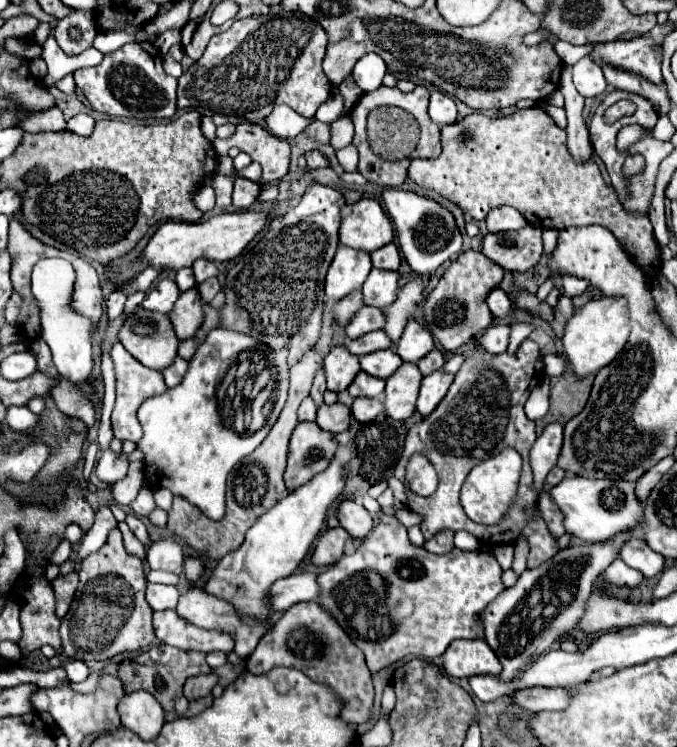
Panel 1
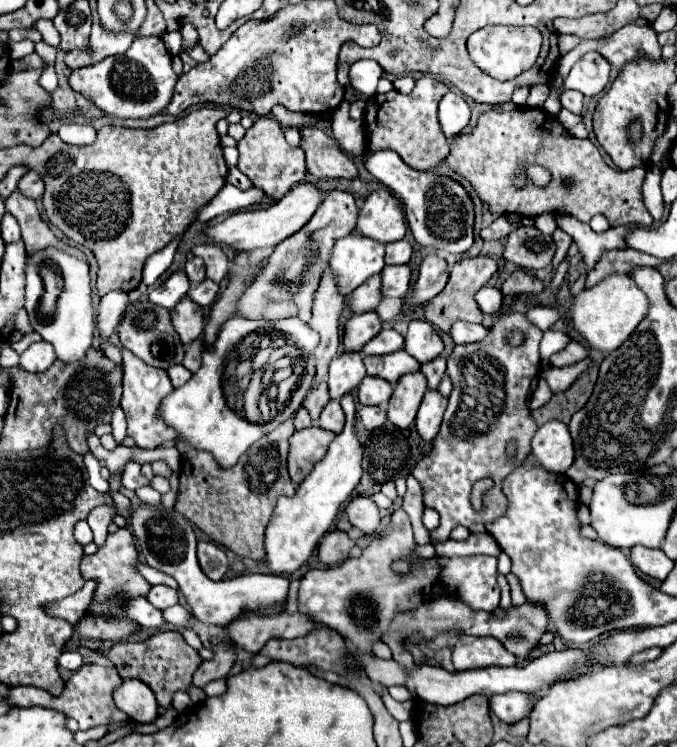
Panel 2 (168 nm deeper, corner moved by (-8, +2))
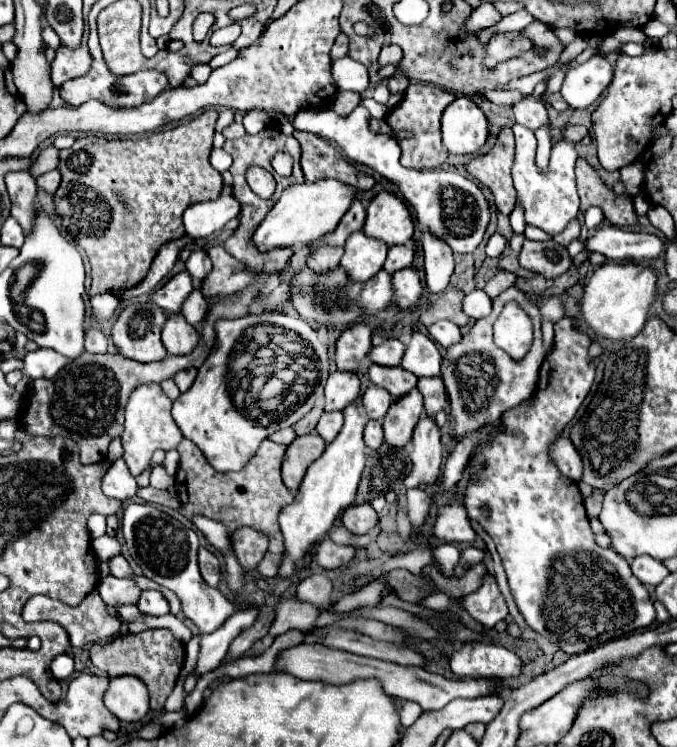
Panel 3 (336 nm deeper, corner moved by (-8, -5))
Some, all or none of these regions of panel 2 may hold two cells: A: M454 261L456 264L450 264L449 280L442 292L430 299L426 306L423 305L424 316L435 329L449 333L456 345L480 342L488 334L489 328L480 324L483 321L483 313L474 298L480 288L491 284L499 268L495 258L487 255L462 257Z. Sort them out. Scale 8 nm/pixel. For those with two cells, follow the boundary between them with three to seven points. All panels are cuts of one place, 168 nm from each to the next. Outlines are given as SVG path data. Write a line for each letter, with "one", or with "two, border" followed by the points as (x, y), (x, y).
A: two, border (479, 323), (457, 320), (448, 328), (449, 332)

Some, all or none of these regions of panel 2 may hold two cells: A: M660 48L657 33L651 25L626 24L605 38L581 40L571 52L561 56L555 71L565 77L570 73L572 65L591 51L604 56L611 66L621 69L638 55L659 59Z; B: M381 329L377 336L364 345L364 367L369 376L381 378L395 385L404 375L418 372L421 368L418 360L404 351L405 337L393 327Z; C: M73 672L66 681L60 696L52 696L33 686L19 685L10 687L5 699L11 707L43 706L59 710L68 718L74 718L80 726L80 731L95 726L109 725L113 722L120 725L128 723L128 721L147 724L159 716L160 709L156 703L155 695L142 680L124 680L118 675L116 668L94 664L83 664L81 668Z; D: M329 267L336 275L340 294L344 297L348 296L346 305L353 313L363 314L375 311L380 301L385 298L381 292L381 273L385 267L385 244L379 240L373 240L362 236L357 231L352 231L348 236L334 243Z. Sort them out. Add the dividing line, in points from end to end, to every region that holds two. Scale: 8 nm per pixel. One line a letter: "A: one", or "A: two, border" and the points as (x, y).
A: one
B: two, border (403, 349), (379, 355), (366, 354), (364, 356)
C: two, border (123, 679), (111, 691), (111, 697), (115, 705), (126, 714), (129, 720)
D: two, border (380, 273), (375, 273), (368, 277), (348, 296)

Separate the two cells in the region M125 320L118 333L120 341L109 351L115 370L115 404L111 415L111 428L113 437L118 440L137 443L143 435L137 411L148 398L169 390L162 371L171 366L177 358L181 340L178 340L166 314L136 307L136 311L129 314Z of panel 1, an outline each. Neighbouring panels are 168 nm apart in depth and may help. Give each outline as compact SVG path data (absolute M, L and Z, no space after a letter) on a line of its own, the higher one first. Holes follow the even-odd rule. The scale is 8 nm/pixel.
M136 307L136 311L129 314L125 320L126 322L119 330L118 338L133 358L136 358L143 366L156 371L164 371L173 364L178 356L181 340L178 340L168 315L145 310L144 307Z
M116 342L109 351L115 370L115 404L111 415L113 437L118 440L128 440L132 443L140 441L143 435L142 425L139 422L138 409L148 398L159 396L169 390L164 381L162 371L147 368L138 362L121 342Z

